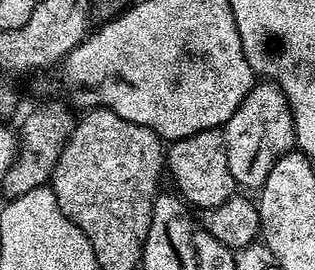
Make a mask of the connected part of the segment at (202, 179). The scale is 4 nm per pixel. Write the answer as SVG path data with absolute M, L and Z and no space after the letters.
M220 129L195 132L195 136L176 139L167 150L167 172L177 184L176 193L198 211L214 210L232 198L238 189L237 181L231 176L231 168L227 168L227 144Z

